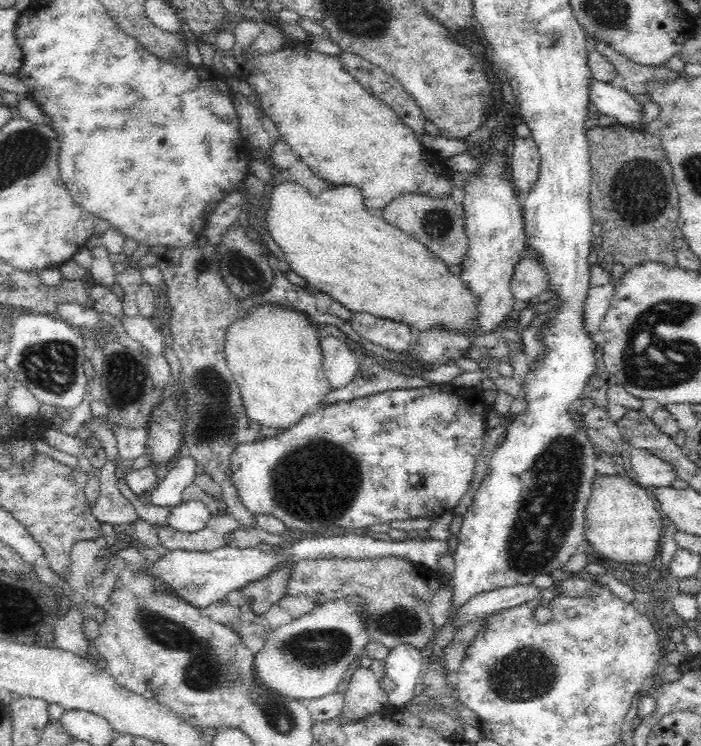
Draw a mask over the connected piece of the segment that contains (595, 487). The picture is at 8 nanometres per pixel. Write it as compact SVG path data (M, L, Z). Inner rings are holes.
M595 475L585 512L585 540L601 555L616 562L657 561L665 517L648 490L626 476Z

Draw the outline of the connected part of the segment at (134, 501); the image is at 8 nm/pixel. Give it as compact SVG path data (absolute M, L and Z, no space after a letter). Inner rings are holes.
M116 471L115 479L118 491L132 504L139 518L148 521L151 525L166 527L167 518L175 506L156 506L150 502L142 502L141 498L137 497L126 484L125 476L120 477L118 474L119 471Z

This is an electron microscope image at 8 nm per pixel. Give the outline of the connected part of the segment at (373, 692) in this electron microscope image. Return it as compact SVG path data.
M360 666L355 670L347 684L344 704L338 714L342 723L355 723L391 706L389 694L380 687L379 681L371 668Z

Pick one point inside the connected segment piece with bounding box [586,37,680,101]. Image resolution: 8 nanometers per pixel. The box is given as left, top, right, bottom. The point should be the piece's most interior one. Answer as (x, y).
(635, 76)

